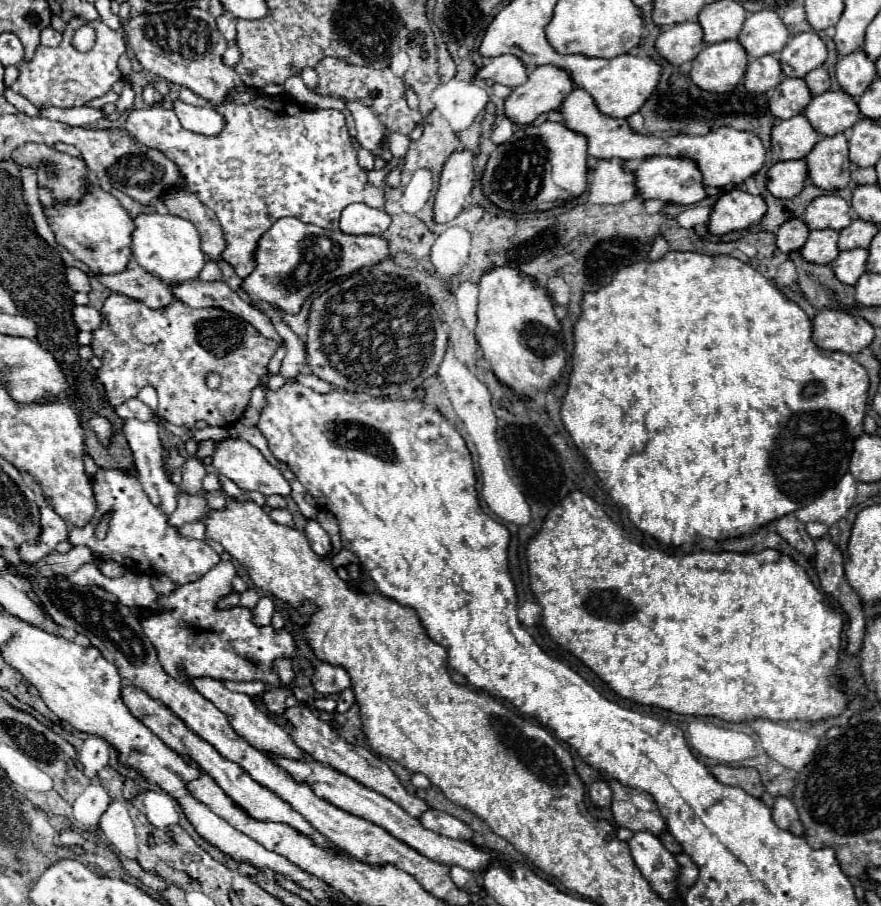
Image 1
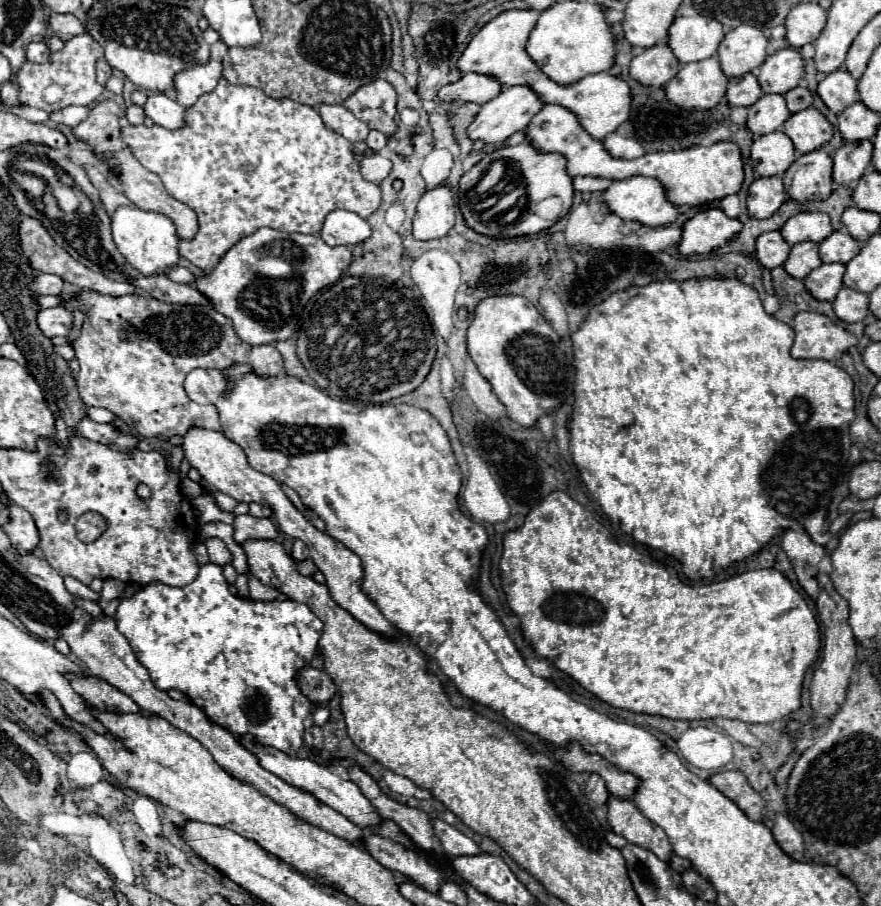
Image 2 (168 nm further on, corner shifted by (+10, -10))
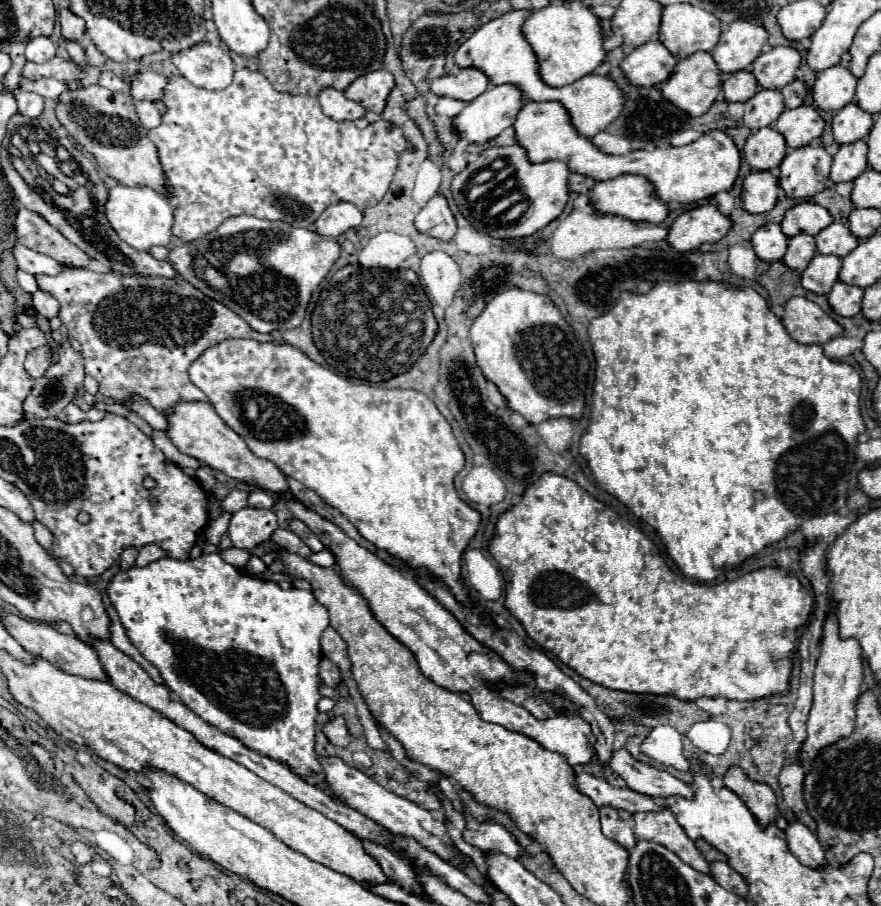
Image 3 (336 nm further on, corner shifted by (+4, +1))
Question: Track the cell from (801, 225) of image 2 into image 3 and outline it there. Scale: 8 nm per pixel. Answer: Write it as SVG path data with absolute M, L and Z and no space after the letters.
M800 202L796 206L792 206L786 214L784 220L780 222L782 232L792 238L796 234L810 234L816 236L820 230L824 230L834 218L830 216L830 212L814 202Z

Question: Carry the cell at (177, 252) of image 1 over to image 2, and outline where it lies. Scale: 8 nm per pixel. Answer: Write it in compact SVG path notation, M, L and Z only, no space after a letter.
M118 207L112 215L112 237L124 259L144 277L166 275L178 265L180 237L176 233L176 225L160 213L146 213L138 207Z

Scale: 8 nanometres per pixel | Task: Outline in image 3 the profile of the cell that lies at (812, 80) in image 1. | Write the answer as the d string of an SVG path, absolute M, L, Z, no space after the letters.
M800 80L790 82L790 84L784 86L780 92L782 92L782 96L784 96L784 106L786 106L786 108L796 108L796 106L802 106L802 104L804 104L806 86L804 86Z

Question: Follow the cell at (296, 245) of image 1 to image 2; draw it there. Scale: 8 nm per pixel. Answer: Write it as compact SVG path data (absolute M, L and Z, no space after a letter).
M266 227L238 241L222 257L222 261L216 265L214 271L210 271L206 277L196 279L196 289L210 299L210 303L218 313L230 317L242 341L250 345L266 345L288 339L294 333L302 309L310 301L310 297L318 293L322 287L336 283L342 277L342 273L350 267L350 263L352 263L352 251L348 247L330 247L318 235L286 233Z

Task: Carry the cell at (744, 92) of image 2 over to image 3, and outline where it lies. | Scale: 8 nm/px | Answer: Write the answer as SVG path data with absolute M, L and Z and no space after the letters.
M740 70L736 74L724 76L722 90L724 90L726 102L746 102L756 94L758 86L756 86L756 78L752 78L750 72Z

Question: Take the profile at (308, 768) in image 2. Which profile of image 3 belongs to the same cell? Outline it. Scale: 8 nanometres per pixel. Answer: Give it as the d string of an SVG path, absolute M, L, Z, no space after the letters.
M320 758L320 764L324 766L324 772L328 774L328 786L332 786L332 790L336 790L336 794L344 794L344 798L348 798L350 808L354 808L360 814L372 818L374 822L378 822L382 828L386 828L392 834L416 840L422 848L440 856L446 862L450 862L452 866L462 866L462 862L472 862L468 856L460 854L460 850L454 846L450 834L446 832L444 822L436 820L432 816L432 812L428 812L426 808L390 792L388 788L384 788L380 784L376 784L364 772L360 772L354 766L344 764L340 758Z

